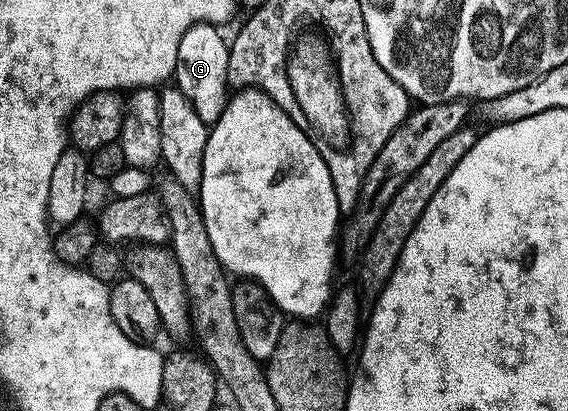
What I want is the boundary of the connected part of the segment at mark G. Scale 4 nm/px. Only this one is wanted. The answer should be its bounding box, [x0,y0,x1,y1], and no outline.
[174,24,230,126]

